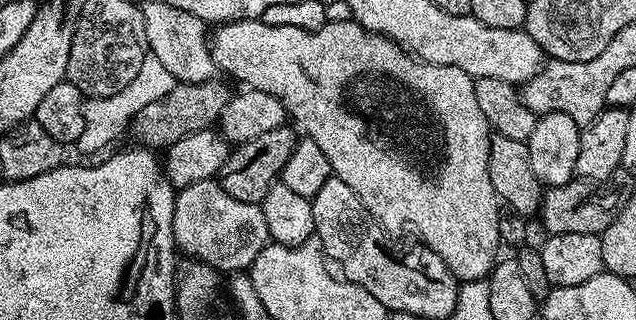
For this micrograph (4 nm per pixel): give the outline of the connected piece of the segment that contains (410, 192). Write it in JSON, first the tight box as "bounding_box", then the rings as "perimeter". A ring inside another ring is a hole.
{"bounding_box":[211,18,502,283],"perimeter":[[[258,18],[226,22],[217,25],[211,31],[212,62],[219,71],[225,70],[229,74],[229,76],[227,75],[229,79],[237,78],[238,81],[244,82],[240,84],[250,90],[270,92],[270,96],[274,96],[284,105],[287,117],[294,123],[295,129],[303,137],[314,140],[314,144],[318,144],[318,148],[322,148],[326,160],[330,160],[330,168],[334,177],[342,180],[342,184],[347,184],[354,191],[354,196],[358,196],[358,200],[362,200],[366,212],[370,212],[370,216],[380,223],[385,235],[413,234],[414,237],[421,238],[433,250],[431,253],[440,258],[442,264],[446,264],[448,273],[461,283],[473,282],[479,278],[487,279],[488,275],[492,273],[492,267],[498,261],[496,253],[502,250],[499,234],[502,206],[494,192],[494,184],[490,184],[490,168],[488,167],[490,127],[486,116],[482,116],[482,108],[478,108],[478,96],[474,96],[475,81],[469,74],[462,72],[462,68],[422,62],[419,58],[409,54],[397,42],[391,42],[389,38],[362,28],[354,20],[347,21],[329,20],[317,30],[278,28],[266,24]]]}

